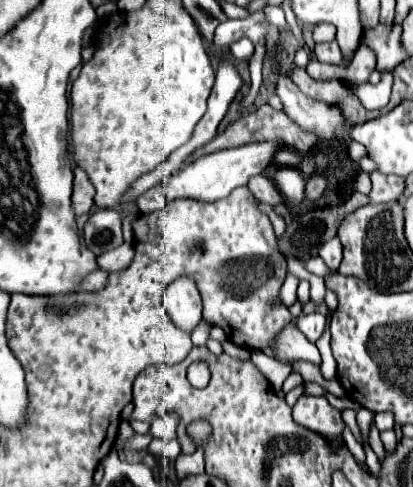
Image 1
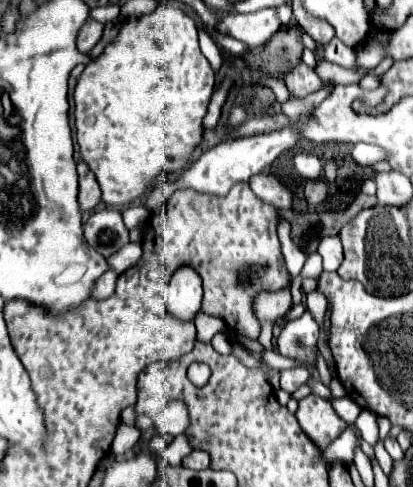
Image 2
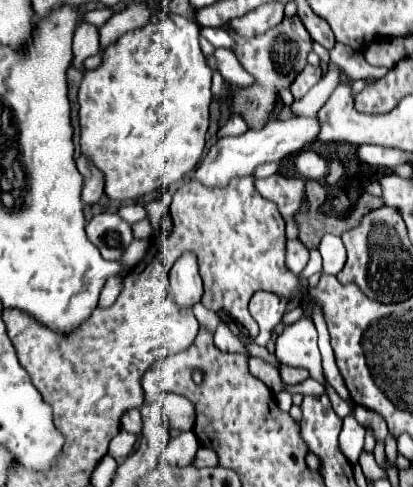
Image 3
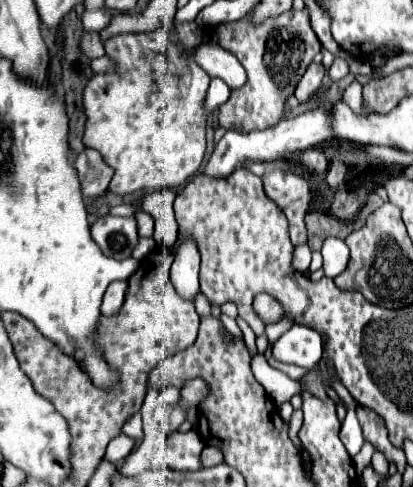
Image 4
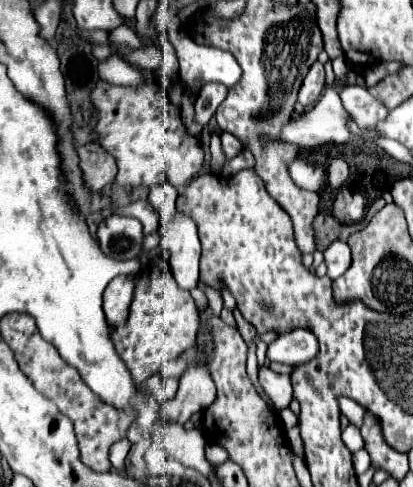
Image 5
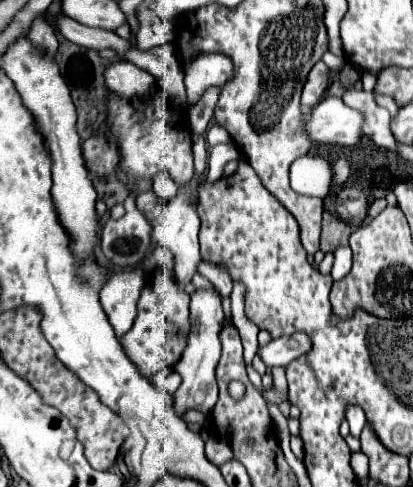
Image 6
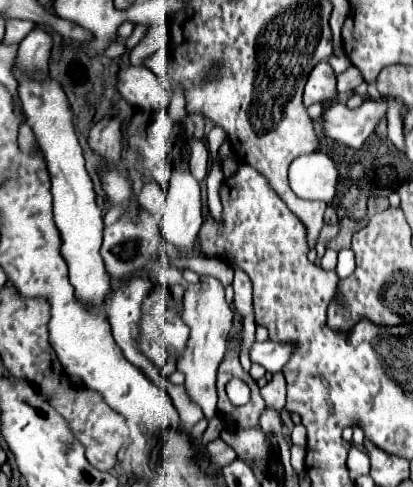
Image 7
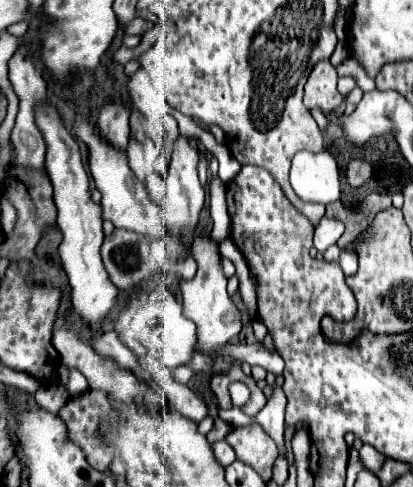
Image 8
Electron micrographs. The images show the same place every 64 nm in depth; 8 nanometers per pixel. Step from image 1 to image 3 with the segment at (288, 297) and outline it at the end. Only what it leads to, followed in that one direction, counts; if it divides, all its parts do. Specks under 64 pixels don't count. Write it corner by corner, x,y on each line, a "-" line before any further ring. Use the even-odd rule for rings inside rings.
256,292
250,300
250,314
260,326
260,334
254,338
258,346
266,346
270,340
270,332
274,326
280,324
284,312
286,312
286,298
276,296
272,292

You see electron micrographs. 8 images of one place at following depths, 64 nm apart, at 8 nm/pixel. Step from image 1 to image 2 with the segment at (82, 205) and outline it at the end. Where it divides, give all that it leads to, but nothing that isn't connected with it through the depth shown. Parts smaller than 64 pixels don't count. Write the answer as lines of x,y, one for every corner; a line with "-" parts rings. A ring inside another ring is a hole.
84,160
78,162
78,174
80,174
80,208
82,210
92,210
98,202
100,202
100,184
94,176
94,172
90,172
88,164
84,164

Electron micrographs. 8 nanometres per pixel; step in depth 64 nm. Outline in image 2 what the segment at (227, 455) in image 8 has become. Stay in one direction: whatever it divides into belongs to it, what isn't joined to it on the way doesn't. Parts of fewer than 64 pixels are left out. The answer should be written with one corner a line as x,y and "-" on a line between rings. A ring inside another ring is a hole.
194,450
188,458
184,458
182,466
192,468
192,470
204,470
210,466
210,454
204,450

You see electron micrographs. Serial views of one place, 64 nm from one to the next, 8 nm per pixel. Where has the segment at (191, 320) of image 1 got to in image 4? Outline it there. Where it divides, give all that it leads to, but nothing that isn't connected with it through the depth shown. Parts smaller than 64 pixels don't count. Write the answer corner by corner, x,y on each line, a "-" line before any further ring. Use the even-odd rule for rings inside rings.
188,238
178,244
174,250
174,262
172,262
172,282
180,296
194,300
194,296
200,292
198,286
198,266
200,266
200,252
196,246
196,240

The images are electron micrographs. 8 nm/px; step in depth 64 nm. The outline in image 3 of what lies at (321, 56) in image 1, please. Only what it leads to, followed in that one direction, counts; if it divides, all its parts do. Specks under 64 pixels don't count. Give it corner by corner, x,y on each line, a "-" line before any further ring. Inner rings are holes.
336,44
330,50
330,62
338,64
346,76
350,76
352,80
358,78
368,78
368,80
378,80
386,74
386,68
370,68
370,64
364,60
362,54
352,52
348,46
344,44

